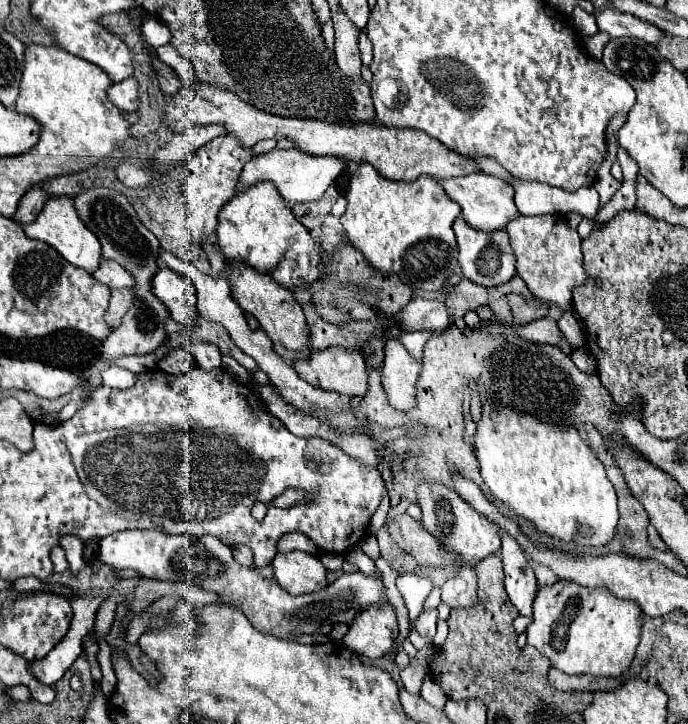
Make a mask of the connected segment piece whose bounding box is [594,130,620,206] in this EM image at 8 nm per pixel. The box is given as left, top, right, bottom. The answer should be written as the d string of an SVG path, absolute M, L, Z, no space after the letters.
M610 130L606 132L606 146L608 146L608 154L606 154L602 166L598 168L596 182L594 182L594 188L596 188L598 194L600 194L600 204L602 204L602 206L614 196L614 192L616 192L618 186L620 186L620 182L616 182L616 180L612 178L612 174L610 174L610 168L612 168L612 164L616 162L616 152L618 152L616 134L610 132Z

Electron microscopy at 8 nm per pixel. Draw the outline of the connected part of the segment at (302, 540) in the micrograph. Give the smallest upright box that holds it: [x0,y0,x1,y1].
[278,532,318,556]

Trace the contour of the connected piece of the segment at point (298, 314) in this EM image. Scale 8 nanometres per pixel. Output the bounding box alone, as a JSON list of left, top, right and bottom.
[228,264,310,364]

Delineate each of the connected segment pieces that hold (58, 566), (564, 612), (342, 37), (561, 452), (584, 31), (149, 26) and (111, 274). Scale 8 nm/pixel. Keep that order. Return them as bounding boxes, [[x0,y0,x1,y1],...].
[[50,546,69,573],[526,580,640,678],[332,10,362,78],[476,402,618,548],[572,8,598,36],[140,14,170,48],[94,258,136,288]]

